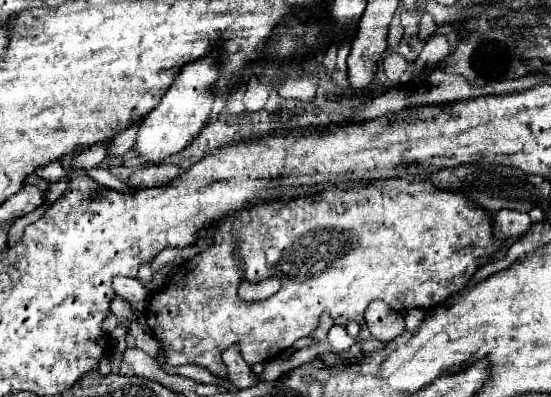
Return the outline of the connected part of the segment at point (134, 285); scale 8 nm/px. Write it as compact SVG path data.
M114 276L112 288L114 288L116 296L122 296L124 300L128 300L134 306L134 310L140 310L142 312L146 308L146 302L150 298L150 292L146 290L146 286L140 280Z

